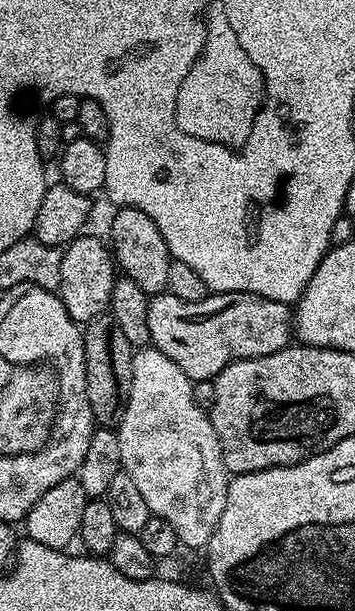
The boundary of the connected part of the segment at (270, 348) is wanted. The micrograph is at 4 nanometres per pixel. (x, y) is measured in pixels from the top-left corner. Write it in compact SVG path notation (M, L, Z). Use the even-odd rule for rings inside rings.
M168 292L155 294L149 298L147 321L152 349L163 352L167 360L175 360L175 364L179 364L179 368L183 368L183 372L194 382L208 382L216 378L217 374L223 372L223 368L227 368L227 364L232 362L279 352L283 347L290 345L295 334L293 314L286 303L247 292L211 292L203 300L194 302L179 300L179 296Z

